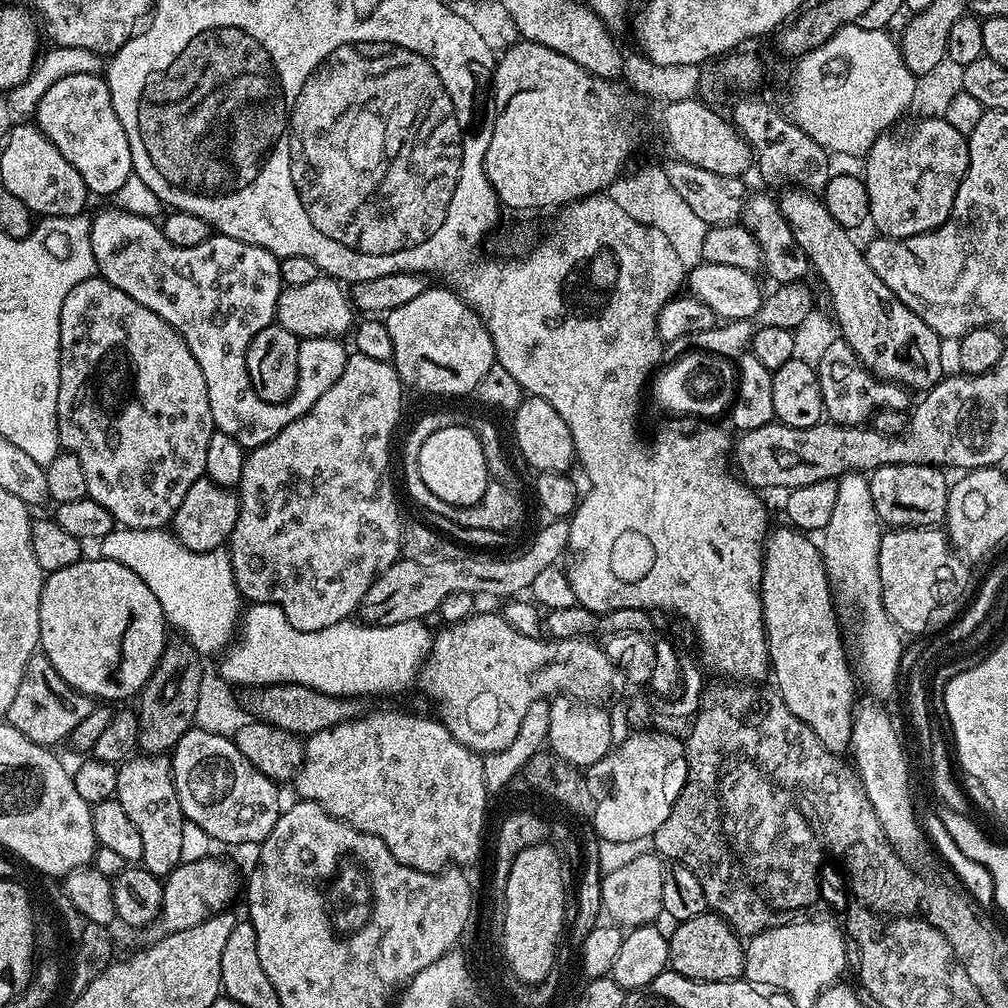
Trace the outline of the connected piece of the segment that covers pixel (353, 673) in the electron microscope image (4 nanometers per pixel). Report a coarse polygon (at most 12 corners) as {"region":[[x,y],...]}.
{"region":[[252,604],[231,686],[384,696],[420,675],[424,620],[295,629]]}

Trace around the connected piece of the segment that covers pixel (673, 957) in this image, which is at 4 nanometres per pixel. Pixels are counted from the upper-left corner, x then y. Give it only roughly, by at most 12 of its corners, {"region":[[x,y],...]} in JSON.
{"region":[[711,910],[668,936],[671,971],[700,982],[744,975],[737,929]]}

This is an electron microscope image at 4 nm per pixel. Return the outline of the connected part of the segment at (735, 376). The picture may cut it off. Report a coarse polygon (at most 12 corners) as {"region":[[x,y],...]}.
{"region":[[687,338],[650,396],[676,416],[725,415],[733,356]]}

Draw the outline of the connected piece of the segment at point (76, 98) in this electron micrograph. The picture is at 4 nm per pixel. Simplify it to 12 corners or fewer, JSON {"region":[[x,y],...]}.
{"region":[[103,75],[60,78],[34,123],[115,197],[134,174]]}

